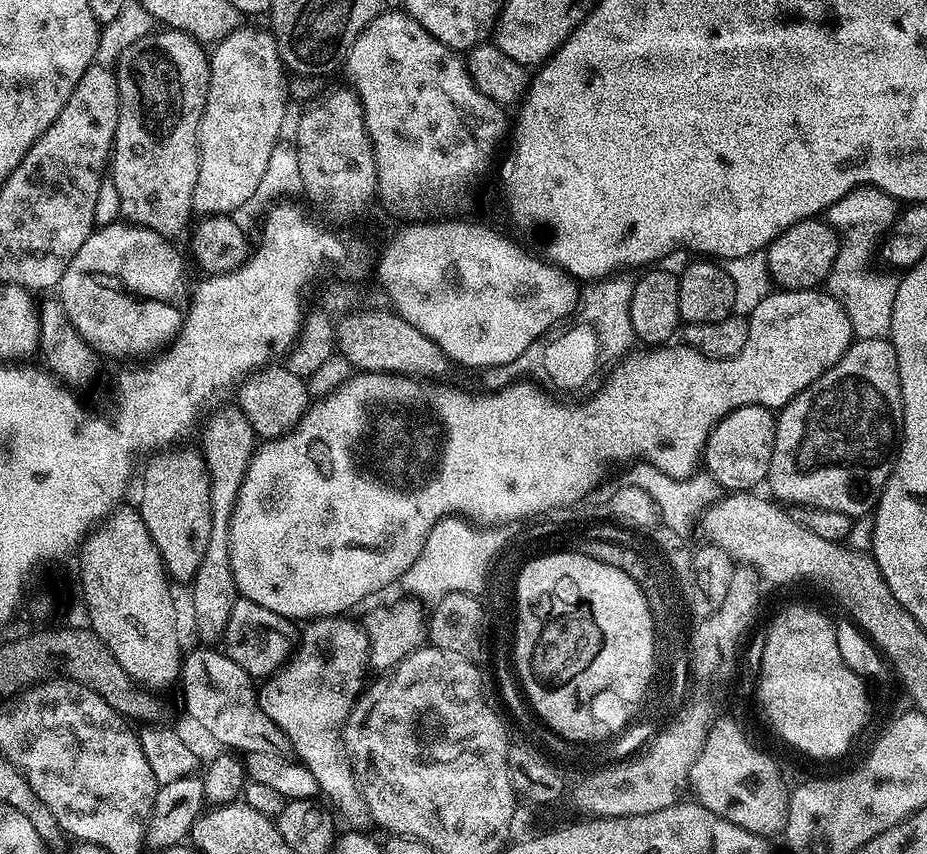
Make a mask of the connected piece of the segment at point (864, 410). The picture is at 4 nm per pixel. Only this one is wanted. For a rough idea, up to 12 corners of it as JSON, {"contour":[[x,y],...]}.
{"contour":[[888,338],[776,416],[767,487],[869,515],[904,434]]}

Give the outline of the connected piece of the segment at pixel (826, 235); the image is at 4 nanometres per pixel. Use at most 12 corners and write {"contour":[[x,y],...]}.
{"contour":[[824,218],[790,226],[768,245],[784,290],[816,290],[840,254]]}

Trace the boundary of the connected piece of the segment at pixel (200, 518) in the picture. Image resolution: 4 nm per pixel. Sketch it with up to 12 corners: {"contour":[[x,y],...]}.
{"contour":[[196,451],[150,463],[138,511],[164,568],[191,585],[210,542]]}

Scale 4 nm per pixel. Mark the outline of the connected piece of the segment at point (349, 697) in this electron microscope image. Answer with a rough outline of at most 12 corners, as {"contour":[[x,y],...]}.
{"contour":[[303,625],[259,685],[347,827],[373,823],[344,745],[370,672],[365,625]]}

